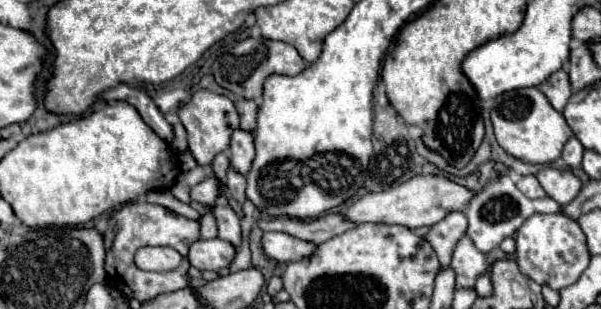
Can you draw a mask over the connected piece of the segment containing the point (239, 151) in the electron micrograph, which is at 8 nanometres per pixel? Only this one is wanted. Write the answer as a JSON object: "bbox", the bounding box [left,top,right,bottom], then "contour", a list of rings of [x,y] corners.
{"bbox":[230,129,254,175],"contour":[[[236,129],[232,133],[230,149],[232,149],[232,167],[238,173],[246,175],[250,171],[252,161],[254,161],[254,135],[252,135],[252,131]]]}

